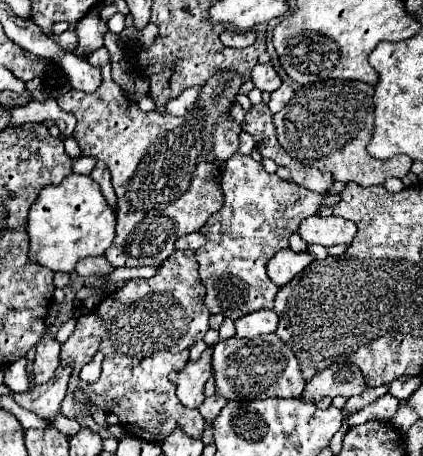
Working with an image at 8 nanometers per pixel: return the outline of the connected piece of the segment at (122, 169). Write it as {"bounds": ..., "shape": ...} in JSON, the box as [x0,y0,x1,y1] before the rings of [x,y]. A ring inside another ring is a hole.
{"bounds":[58,46,242,268],"shape":[[[102,46],[88,56],[88,62],[102,72],[102,84],[96,92],[86,94],[78,90],[70,90],[62,98],[58,98],[58,106],[64,112],[76,116],[78,124],[72,136],[78,140],[82,154],[104,160],[104,164],[112,172],[112,186],[118,196],[118,212],[116,212],[116,238],[112,246],[106,250],[106,258],[116,268],[120,266],[156,266],[166,260],[174,252],[174,242],[178,236],[196,232],[204,226],[210,214],[222,208],[222,192],[220,182],[212,178],[214,164],[226,162],[232,154],[238,152],[238,134],[240,124],[228,118],[224,112],[230,102],[238,96],[238,88],[242,80],[236,72],[214,74],[204,86],[200,94],[200,106],[188,112],[182,118],[174,118],[170,114],[162,116],[158,112],[142,112],[136,102],[130,102],[122,88],[110,76],[110,54]]]}

